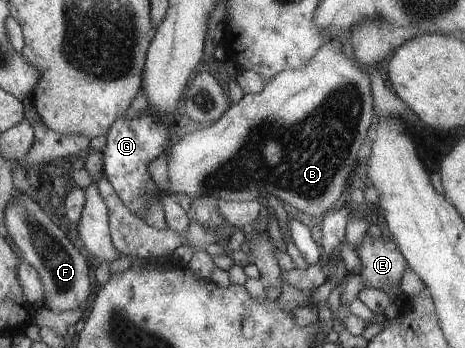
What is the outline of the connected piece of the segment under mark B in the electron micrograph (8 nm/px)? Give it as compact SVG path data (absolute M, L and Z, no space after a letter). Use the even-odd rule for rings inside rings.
M330 41L328 43L322 44L316 53L297 70L284 70L278 72L272 79L268 80L264 87L257 94L243 94L241 99L236 104L230 104L224 113L216 120L216 123L212 126L205 125L204 128L197 129L190 132L182 137L176 144L172 144L168 147L166 151L166 161L167 161L167 178L170 182L170 188L168 191L160 191L155 186L155 193L151 194L151 199L147 204L145 210L141 210L138 214L139 220L142 220L146 225L155 227L159 230L169 230L164 222L164 213L162 212L160 194L165 194L174 199L177 193L183 193L188 195L191 199L194 196L210 196L216 201L218 200L232 200L232 201L250 201L255 200L257 197L262 197L269 193L274 195L279 201L294 209L298 209L310 217L321 218L327 210L334 207L335 202L338 201L338 196L342 193L344 189L344 183L348 179L348 173L350 169L354 167L356 163L356 155L360 157L360 160L364 157L364 147L366 139L368 139L368 131L374 123L374 110L373 110L373 99L371 94L371 83L368 75L355 65L352 58L346 57L344 51L341 50L340 43L338 41ZM308 137L318 137L320 143L312 143Z

